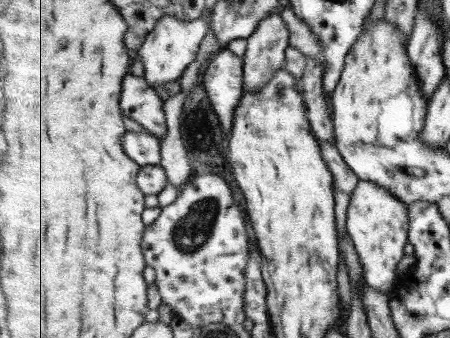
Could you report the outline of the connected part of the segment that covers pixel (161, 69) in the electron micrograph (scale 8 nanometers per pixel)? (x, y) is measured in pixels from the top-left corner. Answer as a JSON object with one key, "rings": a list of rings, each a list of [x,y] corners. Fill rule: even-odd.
{"rings":[[[177,16],[164,17],[138,50],[139,58],[144,58],[145,79],[149,85],[152,87],[159,82],[165,84],[180,79],[185,70],[196,60],[200,44],[204,42],[208,30],[211,30],[211,23],[202,18],[188,21]]]}

